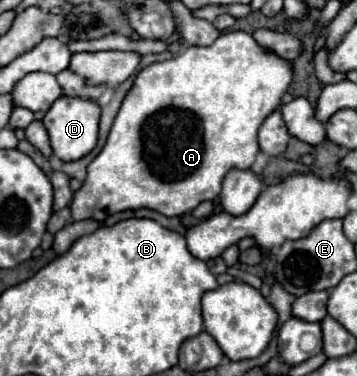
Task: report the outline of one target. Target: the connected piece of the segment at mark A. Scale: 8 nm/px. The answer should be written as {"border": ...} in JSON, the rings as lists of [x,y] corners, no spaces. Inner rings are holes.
{"border":[[[243,31],[223,33],[213,45],[187,47],[187,51],[169,61],[149,65],[137,75],[135,85],[127,93],[105,147],[89,163],[87,179],[83,187],[75,191],[69,205],[69,221],[87,219],[89,207],[99,207],[105,215],[147,207],[165,217],[179,217],[203,201],[213,201],[221,191],[227,171],[249,169],[255,163],[259,153],[259,125],[279,107],[289,83],[291,65],[259,47],[255,39]]]}

